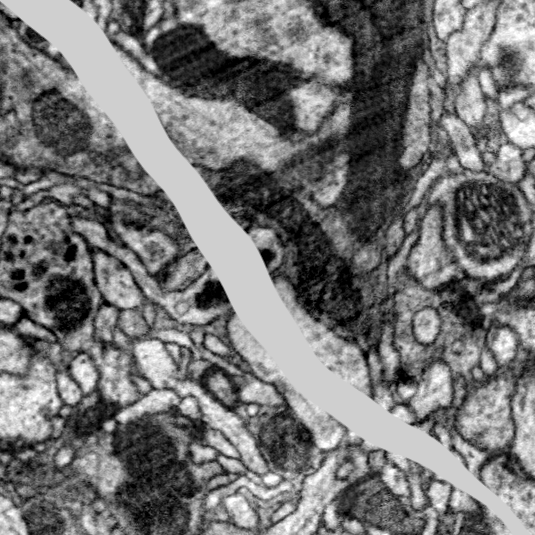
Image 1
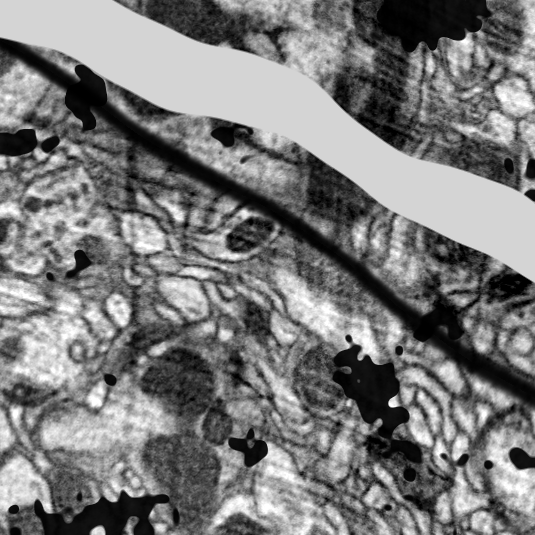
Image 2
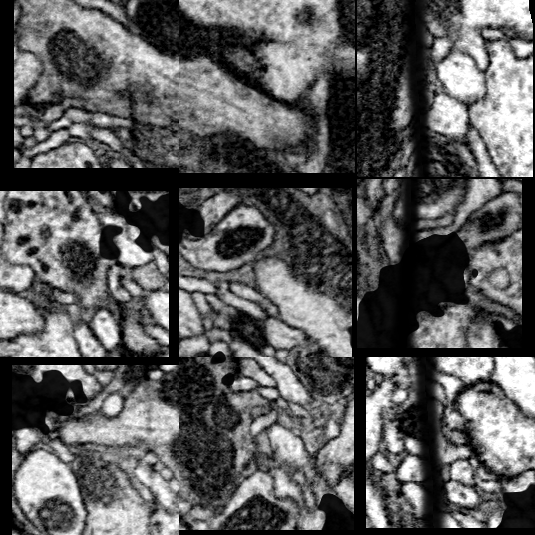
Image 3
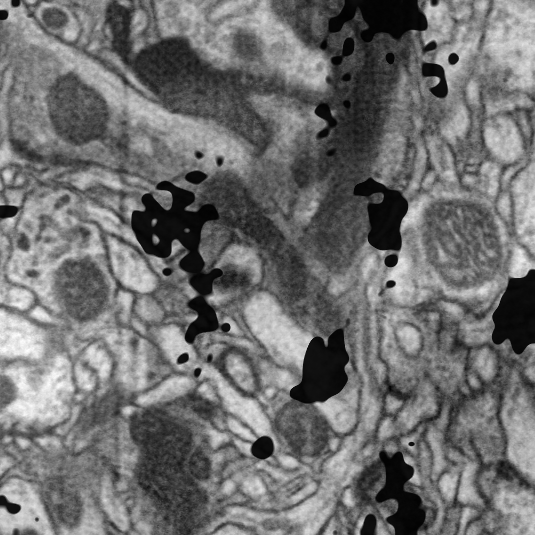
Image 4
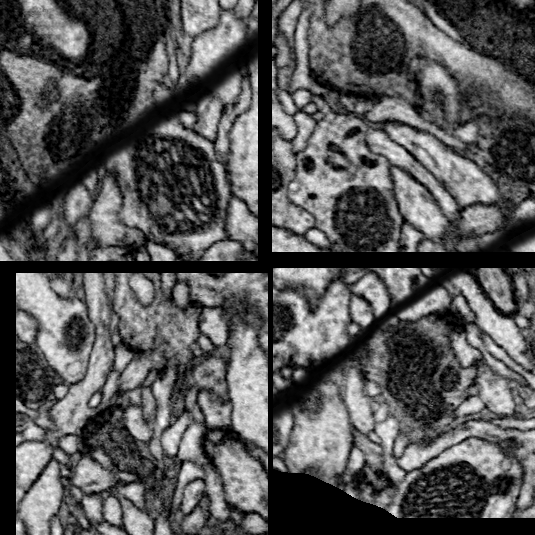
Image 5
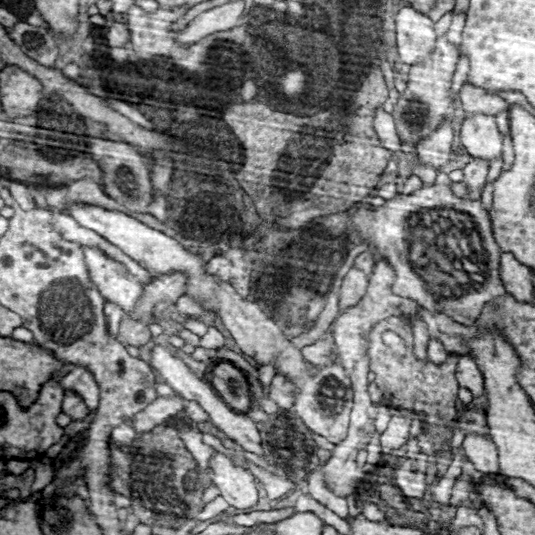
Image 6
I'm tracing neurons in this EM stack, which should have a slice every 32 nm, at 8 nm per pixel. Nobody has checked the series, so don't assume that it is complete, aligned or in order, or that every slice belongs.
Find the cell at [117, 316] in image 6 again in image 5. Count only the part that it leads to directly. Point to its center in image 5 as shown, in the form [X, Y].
[411, 236]

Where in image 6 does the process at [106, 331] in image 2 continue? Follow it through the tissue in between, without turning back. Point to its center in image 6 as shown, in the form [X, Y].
[72, 406]

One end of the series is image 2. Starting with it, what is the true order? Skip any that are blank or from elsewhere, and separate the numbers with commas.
2, 3, 1, 4, 5, 6

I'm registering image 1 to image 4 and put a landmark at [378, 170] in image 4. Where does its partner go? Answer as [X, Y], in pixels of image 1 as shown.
[402, 148]

